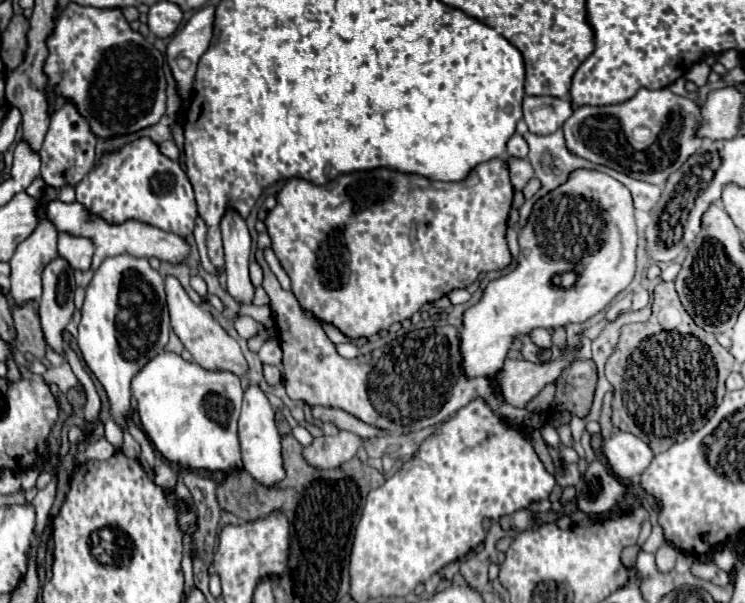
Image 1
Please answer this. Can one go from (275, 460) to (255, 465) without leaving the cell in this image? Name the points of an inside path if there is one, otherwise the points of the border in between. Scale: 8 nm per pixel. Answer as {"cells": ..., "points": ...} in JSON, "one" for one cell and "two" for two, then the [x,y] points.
{"cells":"one","points":[[265,464]]}

